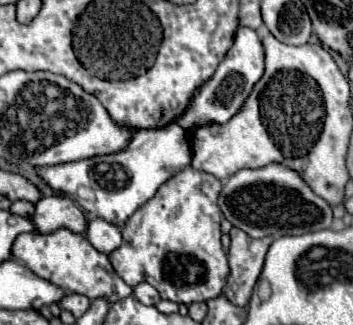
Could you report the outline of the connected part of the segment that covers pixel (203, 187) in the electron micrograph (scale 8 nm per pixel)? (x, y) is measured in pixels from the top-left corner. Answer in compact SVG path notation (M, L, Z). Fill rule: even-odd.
M191 165L179 169L171 179L167 179L153 199L141 205L123 227L123 245L115 249L109 259L115 273L131 287L147 281L153 285L163 299L171 299L175 303L195 303L207 301L211 297L221 295L223 281L227 279L227 257L221 247L221 219L223 213L217 205L217 197L221 193L221 181L205 171L197 171ZM167 257L179 257L179 263L167 263Z

